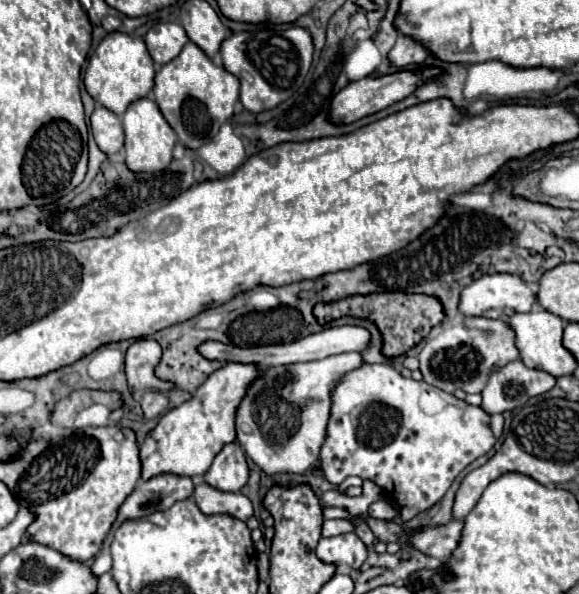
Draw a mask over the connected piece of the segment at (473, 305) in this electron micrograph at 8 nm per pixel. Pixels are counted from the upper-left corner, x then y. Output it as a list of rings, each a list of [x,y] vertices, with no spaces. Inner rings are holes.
[[[495,273],[495,275],[483,275],[481,279],[473,281],[467,289],[461,293],[459,309],[463,315],[479,315],[479,317],[491,317],[491,319],[507,319],[517,313],[527,313],[537,303],[537,295],[529,289],[529,285],[519,279],[519,275],[511,273]]]

